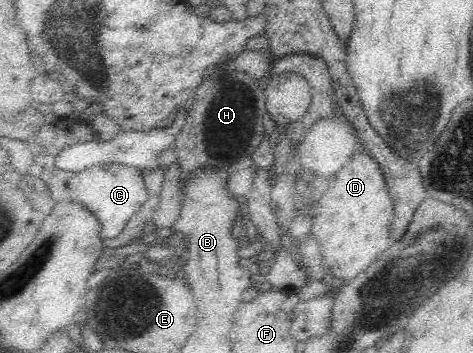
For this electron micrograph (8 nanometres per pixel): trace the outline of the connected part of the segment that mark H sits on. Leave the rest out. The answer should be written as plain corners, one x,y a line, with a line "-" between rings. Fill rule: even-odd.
228,58
214,66
196,89
195,104
188,112
186,123
174,142
179,165
182,168
180,174
181,195
183,189
187,187
187,183
199,171
203,171
203,169
225,169
226,171
233,169
240,162
250,159
263,139
265,132
263,117
268,112
265,90
259,87
258,79
253,76
245,72
227,69
227,62

